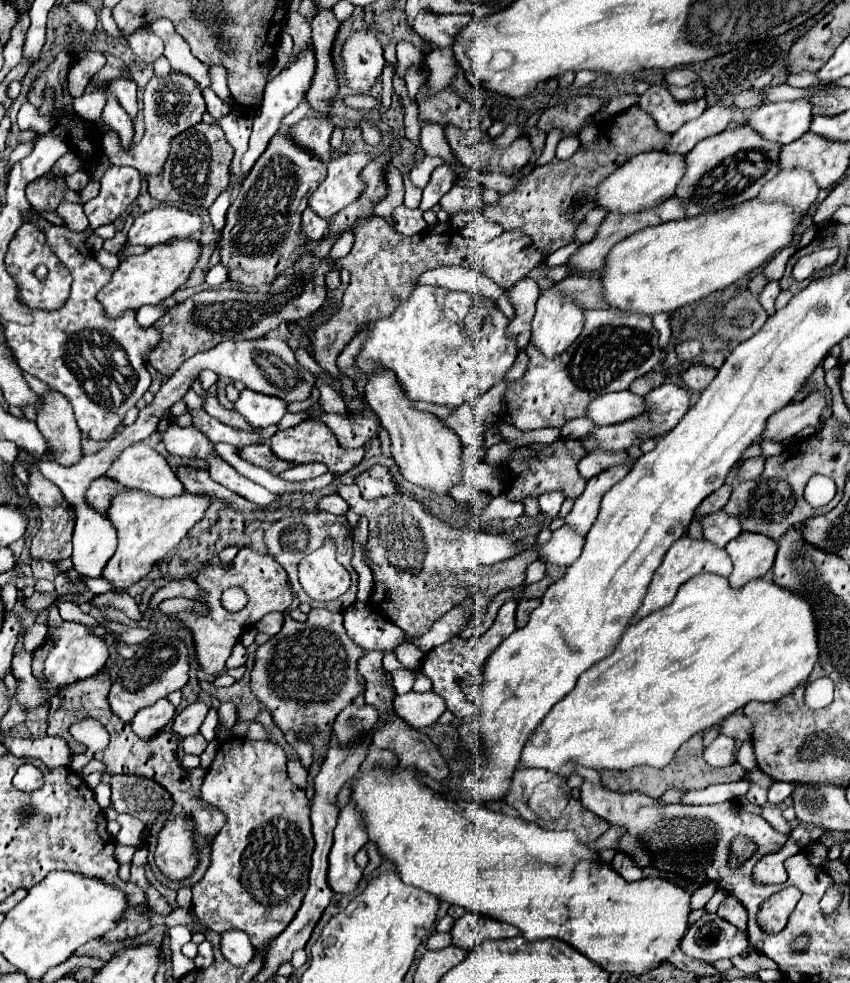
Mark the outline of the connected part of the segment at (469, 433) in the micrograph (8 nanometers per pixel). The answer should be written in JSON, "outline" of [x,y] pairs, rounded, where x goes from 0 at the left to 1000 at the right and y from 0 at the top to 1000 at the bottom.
{"outline":[[[546,411],[541,417],[544,417],[544,421],[529,419],[525,425],[518,425],[518,427],[520,427],[520,431],[522,431],[525,435],[534,437],[534,439],[541,444],[544,452],[553,452],[553,450],[558,450],[558,444],[569,442],[572,435],[569,435],[569,433],[562,433],[562,431],[558,429],[555,411]]]}

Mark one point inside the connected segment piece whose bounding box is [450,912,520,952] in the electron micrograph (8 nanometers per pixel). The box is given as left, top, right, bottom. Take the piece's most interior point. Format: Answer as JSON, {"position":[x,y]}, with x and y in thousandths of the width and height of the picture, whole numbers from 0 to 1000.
{"position":[551,947]}

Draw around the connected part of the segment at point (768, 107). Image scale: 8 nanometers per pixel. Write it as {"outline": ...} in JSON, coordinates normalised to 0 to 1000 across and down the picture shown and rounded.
{"outline":[[[948,102],[896,106],[892,112],[875,116],[875,126],[889,132],[899,142],[929,146],[951,134],[955,110]]]}

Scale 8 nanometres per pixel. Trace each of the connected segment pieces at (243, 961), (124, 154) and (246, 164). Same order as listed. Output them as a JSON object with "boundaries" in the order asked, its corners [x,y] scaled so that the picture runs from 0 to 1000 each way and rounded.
{"boundaries":[[[[287,948],[261,950],[261,970],[275,983],[289,983],[299,975],[299,964]]],[[[200,73],[198,77],[179,77],[169,92],[169,124],[172,124],[169,140],[160,146],[153,146],[153,151],[146,151],[139,136],[127,132],[120,138],[120,155],[125,155],[129,159],[127,163],[136,169],[155,169],[165,173],[165,177],[174,179],[191,177],[193,165],[200,155],[200,144],[216,132],[238,124],[240,114],[242,114],[242,104],[228,79],[214,73]]],[[[360,51],[351,57],[351,61],[332,71],[329,75],[325,75],[315,85],[313,85],[313,92],[311,92],[311,102],[308,102],[308,108],[306,112],[301,112],[301,118],[299,118],[299,130],[296,130],[296,136],[294,136],[294,144],[292,144],[292,153],[287,155],[285,163],[282,163],[282,177],[280,177],[280,189],[285,187],[285,183],[292,179],[292,175],[296,173],[296,169],[301,167],[301,163],[308,159],[308,155],[313,153],[318,140],[329,132],[329,122],[344,114],[360,98],[362,90],[365,90],[365,81],[369,77],[369,71],[372,71],[372,59],[369,59],[369,51]]]]}

